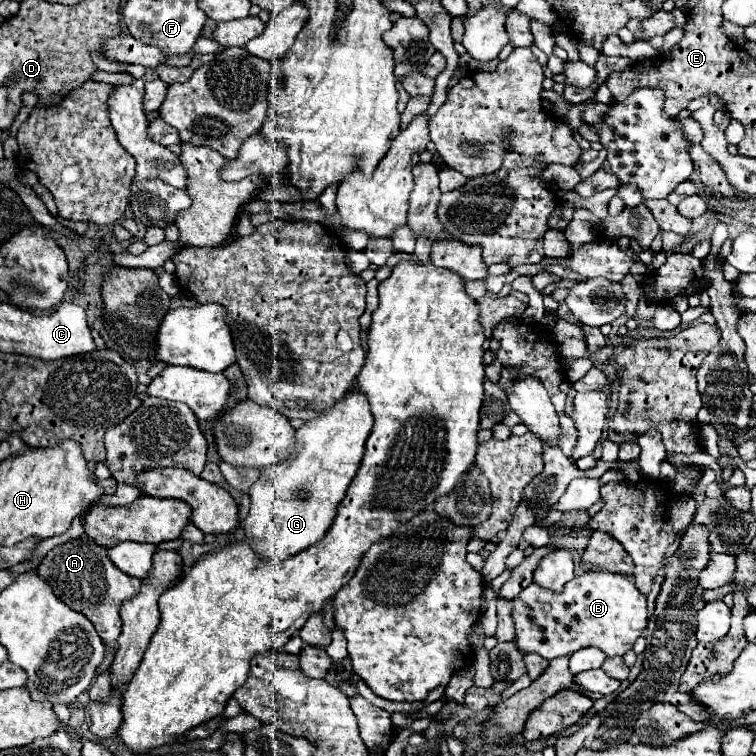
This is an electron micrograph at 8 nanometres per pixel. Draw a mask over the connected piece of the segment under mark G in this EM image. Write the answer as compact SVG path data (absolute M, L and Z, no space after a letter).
M353 389L335 407L297 429L295 453L283 463L265 467L259 481L249 489L251 511L243 521L243 529L259 555L283 561L327 533L337 505L359 469L371 427L373 415L367 399Z

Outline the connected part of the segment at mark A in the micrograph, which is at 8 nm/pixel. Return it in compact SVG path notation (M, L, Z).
M77 537L51 549L37 567L37 573L55 587L55 593L71 609L77 609L95 625L105 645L117 649L117 637L121 633L121 617L119 617L121 603L133 599L139 593L141 579L127 577L123 571L119 571L109 561L107 549L87 537Z

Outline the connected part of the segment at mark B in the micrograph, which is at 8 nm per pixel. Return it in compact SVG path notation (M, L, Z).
M587 571L571 579L565 589L557 595L535 583L527 585L519 597L513 599L513 619L515 619L515 641L525 653L539 653L545 659L555 659L561 655L571 655L583 647L599 647L607 657L625 655L637 637L643 635L647 627L647 597L635 587L633 579L623 575L613 575L609 571Z

